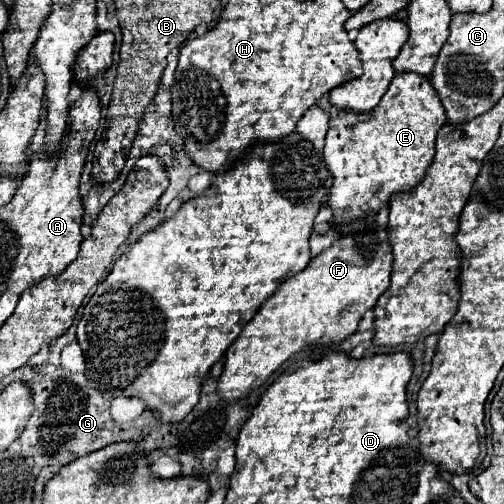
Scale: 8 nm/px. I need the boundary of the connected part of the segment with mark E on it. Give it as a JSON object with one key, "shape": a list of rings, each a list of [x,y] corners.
{"shape":[[[396,74],[380,104],[372,112],[344,112],[330,118],[324,144],[324,162],[334,176],[330,208],[336,226],[352,218],[378,212],[394,192],[406,192],[424,178],[434,158],[434,140],[446,124],[446,112],[426,76]]]}

